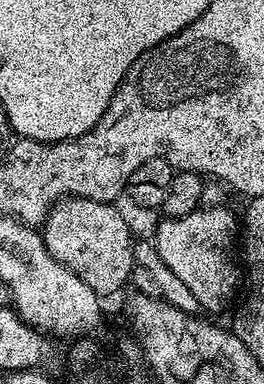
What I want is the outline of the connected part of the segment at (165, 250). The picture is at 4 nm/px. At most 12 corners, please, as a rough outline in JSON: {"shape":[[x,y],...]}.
{"shape":[[219,205],[164,218],[158,255],[205,311],[231,300],[238,218]]}

